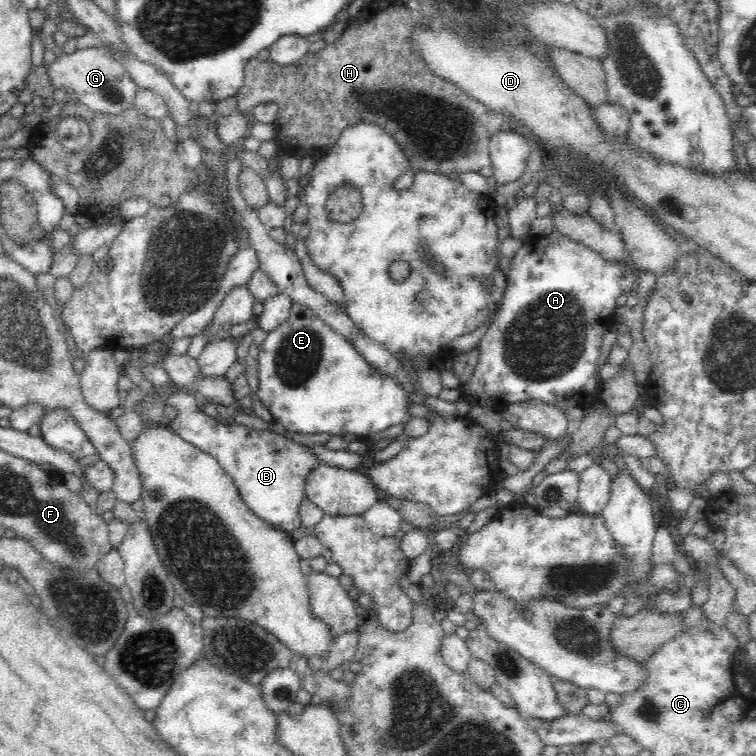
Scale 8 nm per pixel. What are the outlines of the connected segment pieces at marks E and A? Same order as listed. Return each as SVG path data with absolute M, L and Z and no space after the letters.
M294 303L290 306L290 314L288 318L280 326L277 326L274 330L266 333L266 338L259 344L259 352L257 354L258 366L257 366L257 389L254 394L258 396L258 401L262 403L262 407L266 408L271 415L271 421L282 424L285 429L291 433L299 434L319 434L320 432L328 432L330 435L339 436L342 434L355 434L360 437L368 437L376 432L382 432L390 426L396 426L400 423L405 423L410 417L408 416L409 399L407 393L404 391L398 383L396 383L391 377L381 374L377 369L372 369L366 359L360 355L352 343L346 341L346 339L332 330L322 319L316 317L316 313L313 313L308 307L304 305Z
M556 228L549 234L530 234L523 240L523 243L523 246L516 252L516 256L511 260L511 267L506 275L506 288L502 294L501 307L497 312L497 317L490 324L487 332L477 344L479 348L479 359L476 366L474 366L474 372L462 384L462 388L460 388L461 397L469 405L478 405L482 406L482 408L496 408L496 410L498 408L504 408L506 404L512 405L533 399L554 405L562 411L573 406L585 406L600 392L600 385L596 382L596 364L598 364L598 358L600 358L602 335L616 323L613 317L616 308L616 298L622 293L629 294L630 290L637 284L638 273L626 261L620 262L620 264L612 264L604 261L594 250L564 236Z

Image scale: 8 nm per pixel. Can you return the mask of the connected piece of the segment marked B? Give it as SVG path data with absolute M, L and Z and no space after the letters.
M184 392L170 394L168 403L178 412L169 423L170 429L196 449L216 458L222 470L234 481L242 501L256 517L286 532L302 529L299 510L305 499L307 476L322 463L316 453L308 445L266 429L256 431L234 422L225 426L214 419L212 412L199 412L198 401L197 397Z

